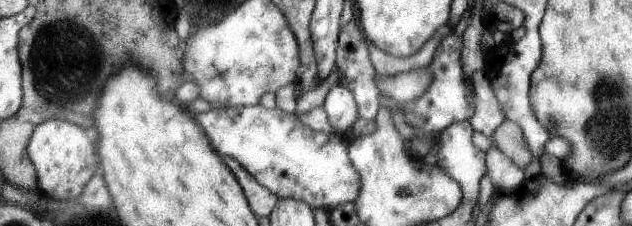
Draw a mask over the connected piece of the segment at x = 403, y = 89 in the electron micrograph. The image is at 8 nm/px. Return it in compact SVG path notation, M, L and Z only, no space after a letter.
M420 68L386 77L377 73L377 84L382 92L394 98L398 105L408 104L431 86L433 73L430 68Z

